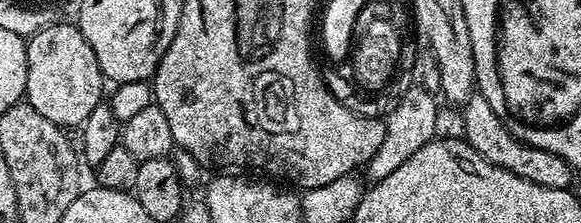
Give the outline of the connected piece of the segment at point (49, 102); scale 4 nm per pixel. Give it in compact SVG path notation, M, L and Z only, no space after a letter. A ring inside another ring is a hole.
M60 22L46 25L39 29L34 36L27 40L27 57L29 58L29 74L27 75L27 95L26 103L37 110L44 118L49 118L49 122L59 125L66 130L75 125L82 125L89 114L104 99L103 84L105 77L89 42L81 34L81 30L74 23Z

